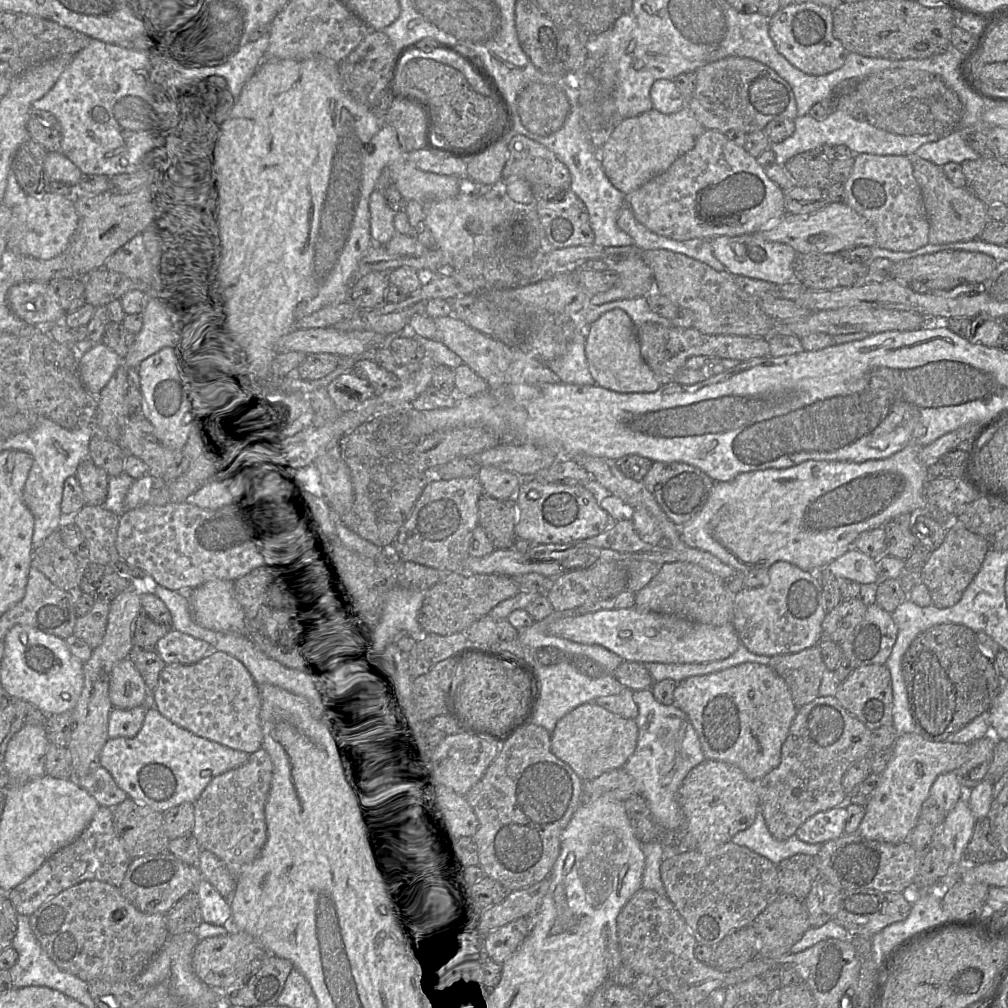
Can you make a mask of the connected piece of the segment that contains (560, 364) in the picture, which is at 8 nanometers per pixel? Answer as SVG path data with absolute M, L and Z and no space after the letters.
M584 309L570 318L575 322L575 333L566 352L546 365L562 383L580 386L594 385L596 383L588 369L585 354L587 327L584 325Z

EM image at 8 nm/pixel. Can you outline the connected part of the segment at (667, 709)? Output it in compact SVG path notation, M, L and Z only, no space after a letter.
M652 687L634 691L633 699L638 705L638 739L636 749L623 769L638 783L638 794L646 798L656 821L666 830L680 832L684 828L684 814L677 801L678 790L688 773L706 759L699 737L688 716L674 704L665 705L659 702L652 692Z

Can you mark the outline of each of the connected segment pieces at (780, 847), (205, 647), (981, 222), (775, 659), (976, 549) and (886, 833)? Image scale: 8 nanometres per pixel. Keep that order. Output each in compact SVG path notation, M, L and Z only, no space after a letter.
M760 810L754 823L749 828L733 836L731 842L749 848L769 859L775 865L797 854L806 854L814 857L822 845L806 843L795 835L783 841L775 839L770 833Z
M170 630L155 647L166 665L191 665L216 652L209 643L176 630Z
M915 154L909 158L929 222L928 244L941 245L978 238L987 222L987 206L967 187L955 187L944 174L942 167Z
M819 645L796 653L774 655L768 665L785 680L797 708L819 696L822 677L827 669Z
M956 520L947 523L947 531L943 543L931 554L920 571L921 581L927 586L932 604L938 608L946 608L956 604L963 592L979 571L986 553L990 549L990 539L975 534Z
M905 733L898 734L892 750L892 757L880 774L879 785L866 805L857 833L868 840L900 844L907 841L918 824L922 804L930 796L936 778L954 772L965 762L968 744L934 742L916 733Z

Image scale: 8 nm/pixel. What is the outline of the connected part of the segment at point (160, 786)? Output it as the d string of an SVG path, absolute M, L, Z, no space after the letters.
M153 707L146 710L143 725L134 737L109 738L106 741L99 755L98 765L109 771L128 798L164 813L183 802L194 803L214 777L243 765L248 759L248 753L197 736L174 724Z

